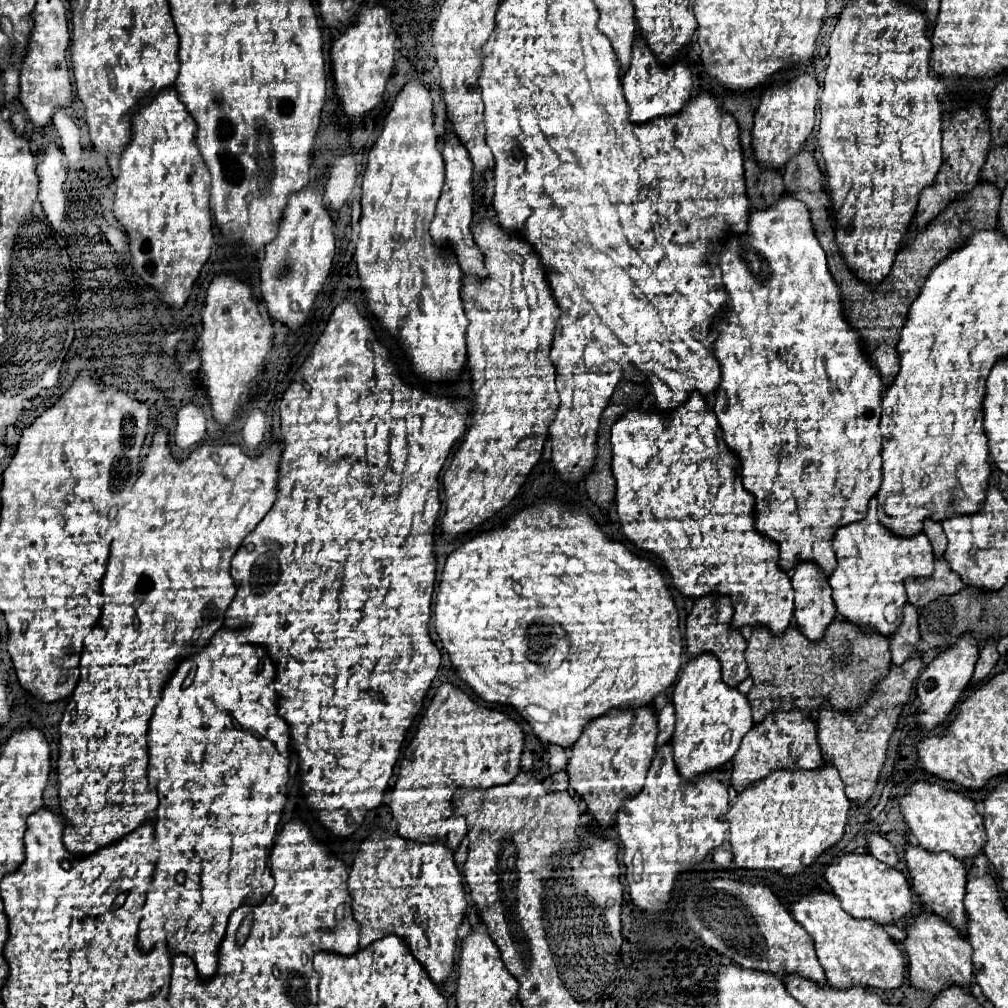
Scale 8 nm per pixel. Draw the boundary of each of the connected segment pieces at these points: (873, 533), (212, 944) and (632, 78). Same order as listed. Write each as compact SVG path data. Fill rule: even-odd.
M873 498L865 520L837 530L833 550L837 556L837 570L829 578L829 586L839 616L853 620L863 632L877 632L885 638L895 634L901 624L903 606L907 604L905 580L929 578L933 574L933 552L927 536L923 532L921 536L911 536L911 540L889 536L877 520L877 500Z
M221 628L213 640L201 648L195 656L189 660L183 660L181 666L175 670L175 674L169 678L169 682L163 688L161 702L155 707L155 714L151 718L147 740L149 740L149 788L157 790L159 794L159 808L155 812L155 840L153 850L159 854L159 862L155 868L153 878L153 892L151 900L143 906L143 918L139 924L139 948L149 952L159 942L165 942L171 954L185 954L195 962L197 974L201 978L211 978L217 972L219 962L219 946L225 936L227 920L233 910L237 910L243 904L261 904L263 898L273 890L273 876L269 872L269 856L273 848L273 838L277 834L277 826L287 802L287 780L289 780L289 728L285 728L285 720L277 716L277 694L273 692L273 676L275 668L273 662L269 662L269 656L265 656L265 650L261 646L253 644L241 644L237 640L239 636L233 636L233 632L225 632ZM177 874L185 874L185 884L177 882Z
M641 38L635 40L631 68L623 78L623 92L625 92L625 100L629 104L629 120L633 124L645 124L655 118L673 116L673 114L681 112L683 106L691 100L691 90L693 90L691 70L683 58L677 60L673 66L665 68L665 66L657 64L655 56L649 56L649 50Z

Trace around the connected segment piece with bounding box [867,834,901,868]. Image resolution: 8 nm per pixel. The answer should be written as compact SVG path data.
M869 834L867 840L869 840L869 852L871 852L877 860L881 860L883 864L895 868L895 866L901 862L901 858L897 856L893 844L891 844L889 840L885 840L881 834Z

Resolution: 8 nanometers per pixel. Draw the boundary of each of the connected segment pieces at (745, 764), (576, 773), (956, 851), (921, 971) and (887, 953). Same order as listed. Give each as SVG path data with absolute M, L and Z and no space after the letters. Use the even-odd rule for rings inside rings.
M797 710L773 712L745 734L745 740L733 758L731 784L737 792L743 792L751 784L765 780L773 770L817 770L821 764L823 756L817 744L817 724Z
M651 708L611 710L609 714L589 722L583 730L581 738L569 752L569 792L577 794L587 804L587 812L599 828L611 826L621 810L621 802L643 790L645 774L651 766L655 748L657 716Z
M915 782L909 794L901 800L901 812L909 824L909 830L917 844L927 852L949 852L957 860L965 862L983 852L987 834L983 828L983 816L975 802L961 792L949 792L941 784Z
M921 914L917 918L911 918L913 922L907 926L907 938L903 942L905 952L909 956L909 980L915 988L921 988L933 996L937 996L941 990L949 986L959 986L969 992L971 978L973 978L973 962L971 944L959 936L959 932L945 924L935 914Z
M811 892L807 898L791 906L791 914L813 938L819 962L831 988L847 990L853 986L863 986L895 990L903 984L905 958L897 944L881 926L869 920L855 920L853 916L849 916L841 908L837 896L827 892Z

